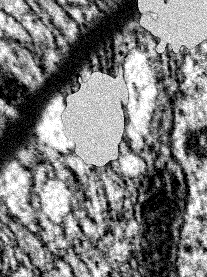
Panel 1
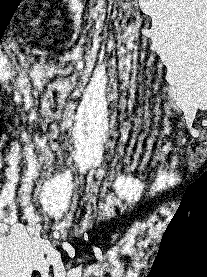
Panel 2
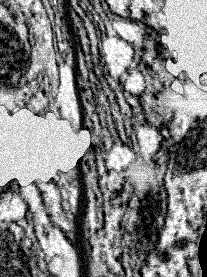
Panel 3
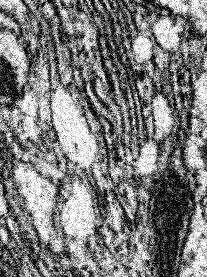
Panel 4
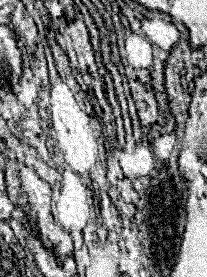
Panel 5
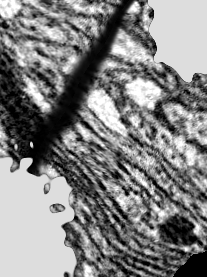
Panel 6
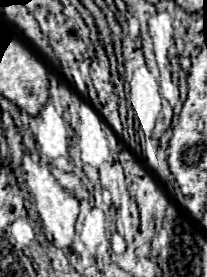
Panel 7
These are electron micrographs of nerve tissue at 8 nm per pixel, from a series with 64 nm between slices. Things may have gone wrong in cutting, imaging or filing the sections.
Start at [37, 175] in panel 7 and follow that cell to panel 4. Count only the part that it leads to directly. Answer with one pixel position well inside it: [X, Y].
[40, 195]

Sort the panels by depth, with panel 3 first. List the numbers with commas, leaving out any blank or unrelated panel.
3, 2, 5, 4, 1, 7, 6

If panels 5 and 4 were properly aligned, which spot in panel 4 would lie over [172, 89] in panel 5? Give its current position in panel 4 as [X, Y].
[171, 90]

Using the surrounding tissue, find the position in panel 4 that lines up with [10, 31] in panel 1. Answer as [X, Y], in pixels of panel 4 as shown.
[5, 26]

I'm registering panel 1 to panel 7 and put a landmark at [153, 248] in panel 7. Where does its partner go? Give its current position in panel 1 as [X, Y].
[125, 236]

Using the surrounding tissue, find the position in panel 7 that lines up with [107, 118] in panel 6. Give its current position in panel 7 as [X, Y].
[95, 135]

